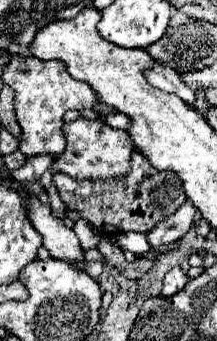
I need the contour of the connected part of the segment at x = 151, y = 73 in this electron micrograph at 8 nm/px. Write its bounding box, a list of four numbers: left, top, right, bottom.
[145,62,195,104]

